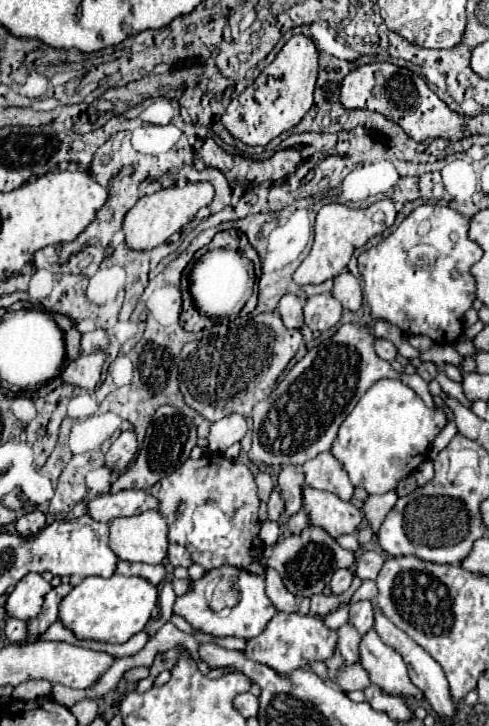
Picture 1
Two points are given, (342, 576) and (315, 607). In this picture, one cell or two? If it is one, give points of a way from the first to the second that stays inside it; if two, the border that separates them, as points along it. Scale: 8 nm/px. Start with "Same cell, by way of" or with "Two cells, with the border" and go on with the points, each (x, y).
Two cells, with the border (332, 594), (339, 595), (345, 593), (351, 587), (352, 581), (355, 579), (355, 576)

